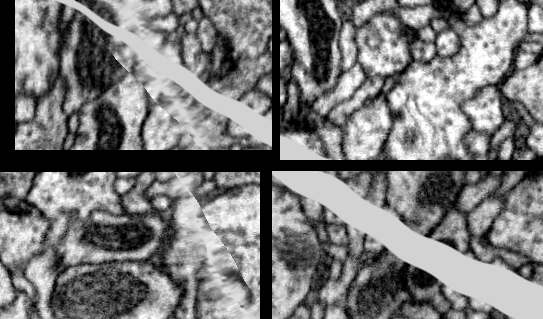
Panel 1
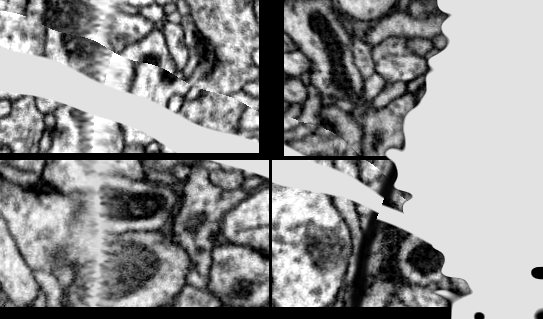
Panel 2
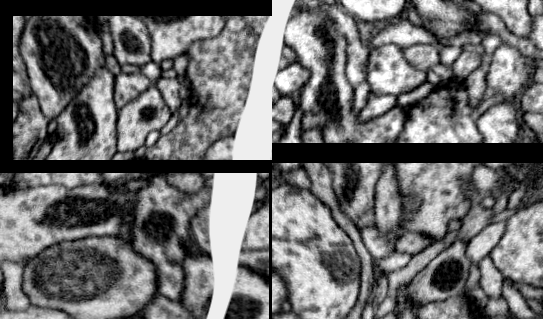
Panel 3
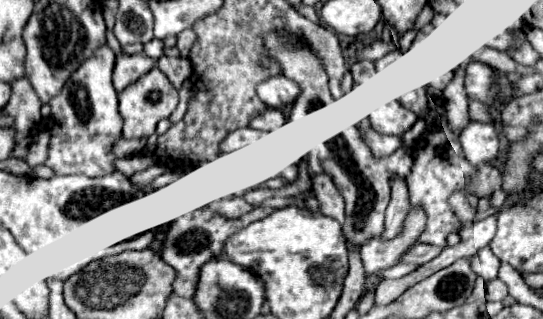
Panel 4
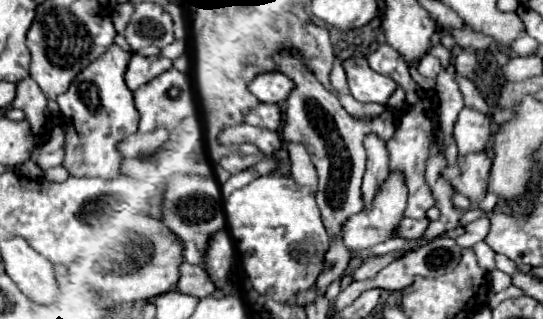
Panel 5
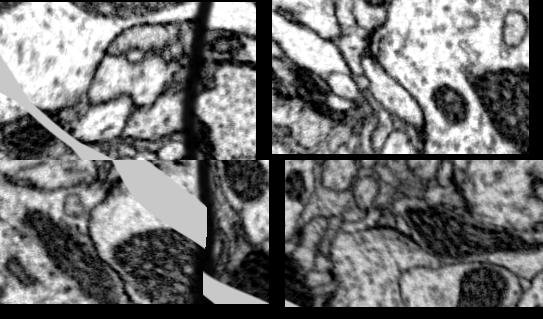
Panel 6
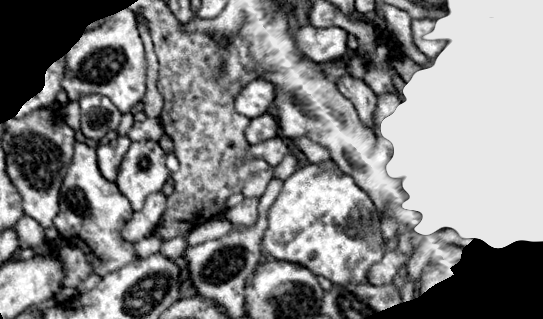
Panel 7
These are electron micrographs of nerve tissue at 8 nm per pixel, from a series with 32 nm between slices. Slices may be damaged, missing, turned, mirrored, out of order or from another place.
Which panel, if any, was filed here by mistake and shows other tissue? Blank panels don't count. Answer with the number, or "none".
6

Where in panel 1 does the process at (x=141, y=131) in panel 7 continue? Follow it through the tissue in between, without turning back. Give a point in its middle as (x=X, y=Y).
(x=198, y=63)

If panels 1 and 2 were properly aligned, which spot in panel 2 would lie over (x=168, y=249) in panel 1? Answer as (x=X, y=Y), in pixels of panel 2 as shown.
(x=185, y=218)

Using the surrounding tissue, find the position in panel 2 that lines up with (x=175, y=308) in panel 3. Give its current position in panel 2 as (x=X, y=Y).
(x=197, y=292)

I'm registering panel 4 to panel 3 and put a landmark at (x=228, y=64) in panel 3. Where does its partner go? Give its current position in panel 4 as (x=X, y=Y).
(x=233, y=45)

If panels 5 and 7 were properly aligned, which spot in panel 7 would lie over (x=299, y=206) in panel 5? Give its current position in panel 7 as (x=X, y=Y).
(x=329, y=185)

